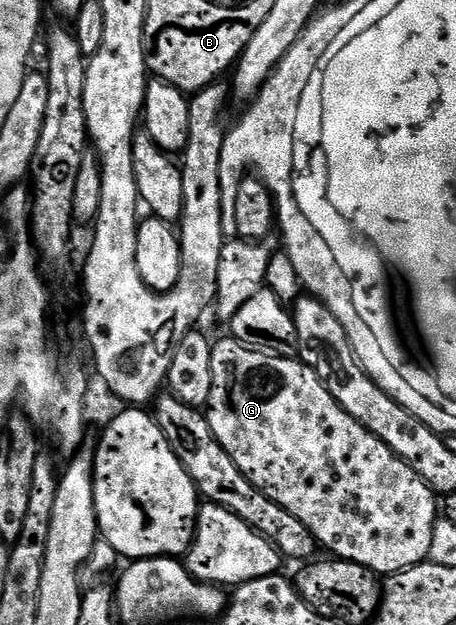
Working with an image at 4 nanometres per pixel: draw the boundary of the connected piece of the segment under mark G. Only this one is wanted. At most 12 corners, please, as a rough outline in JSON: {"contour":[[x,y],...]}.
{"contour":[[214,344],[209,426],[326,554],[429,561],[439,497],[296,356]]}

